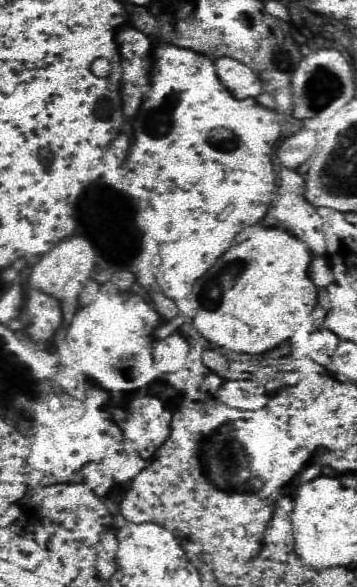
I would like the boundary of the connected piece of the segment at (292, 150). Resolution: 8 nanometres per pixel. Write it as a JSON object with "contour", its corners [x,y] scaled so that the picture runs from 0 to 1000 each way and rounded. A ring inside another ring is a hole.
{"contour":[[[843,220],[838,227],[804,233],[782,250],[782,274],[804,288],[838,288],[849,278],[860,278],[882,257],[888,233],[882,223]]]}

